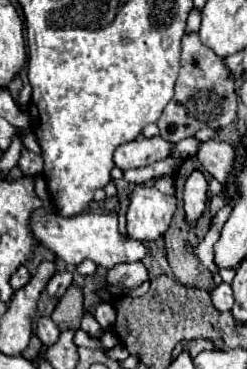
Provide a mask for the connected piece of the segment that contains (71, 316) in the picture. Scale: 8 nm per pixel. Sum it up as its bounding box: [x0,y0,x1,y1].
[51,285,83,329]

